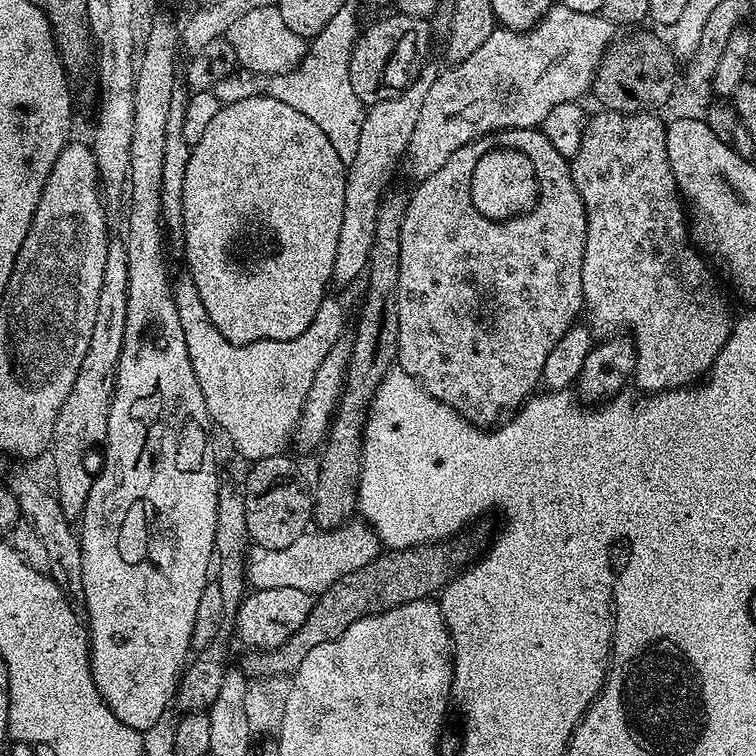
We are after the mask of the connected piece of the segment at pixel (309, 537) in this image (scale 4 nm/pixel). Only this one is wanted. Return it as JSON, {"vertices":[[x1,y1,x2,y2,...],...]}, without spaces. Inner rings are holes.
{"vertices":[[348,522,331,530,309,530,298,542,282,546,282,550,253,547,246,556,247,583,253,589,290,586,313,594,325,592,338,578,366,566,378,555,375,534,366,525,356,523]]}

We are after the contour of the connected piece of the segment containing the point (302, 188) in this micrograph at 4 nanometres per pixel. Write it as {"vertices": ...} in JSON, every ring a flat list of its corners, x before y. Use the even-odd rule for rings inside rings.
{"vertices":[[266,95,246,97,244,101,225,104,220,112,210,121,205,133,198,143,191,148,189,162,186,166,185,184,182,190,182,214,184,215,184,248,182,256,188,259,187,275,191,276,198,290,198,298,202,298,202,306,206,306,206,314,210,322,226,338,235,344,249,344,259,340,289,340,298,338,306,326,314,320,318,306,326,298,324,292,332,280,334,270,334,254,338,250,338,230,342,226,344,213,344,181,345,173,342,163,330,144,326,134,322,132,306,115,300,114,285,102]]}

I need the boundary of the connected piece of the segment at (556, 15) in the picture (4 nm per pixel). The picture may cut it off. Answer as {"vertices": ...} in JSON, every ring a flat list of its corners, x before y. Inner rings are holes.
{"vertices":[[559,2,553,3,547,14,524,32,505,28,492,31,486,41,463,62,449,65,444,72,437,73,430,90,426,91,426,99,422,102,406,153,406,165,416,175,415,179,425,180,446,162,446,158,450,158,450,154,480,136,502,129,539,127,554,106,579,101,583,92,591,89,596,67,613,43,612,32,614,26,604,15,571,10]]}

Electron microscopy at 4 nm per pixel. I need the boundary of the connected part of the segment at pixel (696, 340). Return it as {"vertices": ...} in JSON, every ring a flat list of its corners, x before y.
{"vertices":[[600,110,596,117,589,119,584,126,582,134,582,146,578,146,578,154,571,157,572,181,578,190,578,194,584,203,586,214,586,246,582,258,582,290,584,291,584,303,586,312,592,315,591,327,600,334,616,334,623,330,631,335,633,344,636,345,636,370,634,384,640,387,644,394,654,392,666,392,669,388,682,388,693,382,699,381,712,367,716,356,722,350,722,346,728,340,732,332,734,316,728,313,728,304,712,277,713,269,709,261,698,251,697,245,690,239,690,220,686,215,682,197,676,190,676,179,670,170,670,162,666,154,666,124,659,120,656,114,648,112,610,112]]}

